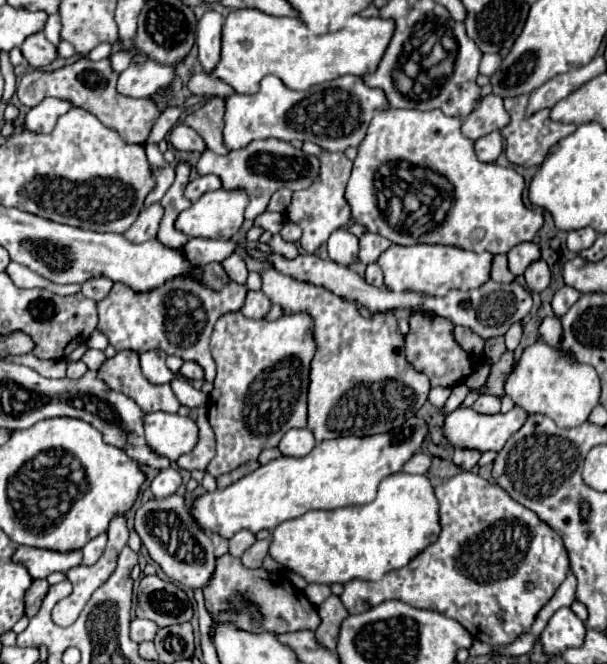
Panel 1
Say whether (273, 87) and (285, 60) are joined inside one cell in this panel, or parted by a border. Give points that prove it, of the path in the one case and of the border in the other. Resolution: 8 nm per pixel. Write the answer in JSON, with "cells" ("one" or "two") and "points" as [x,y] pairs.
{"cells":"two","points":[[247,94],[257,93],[260,88],[260,81],[266,75],[275,75],[278,79],[282,80],[286,87],[292,88],[294,91],[302,91]]}

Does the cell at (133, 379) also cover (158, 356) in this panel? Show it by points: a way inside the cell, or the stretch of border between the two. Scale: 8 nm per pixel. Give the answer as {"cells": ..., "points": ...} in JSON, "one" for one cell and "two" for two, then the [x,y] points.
{"cells":"two","points":[[139,354],[142,373],[144,374],[144,377],[146,377],[146,379],[150,381],[150,383],[153,383],[154,385],[170,384]]}

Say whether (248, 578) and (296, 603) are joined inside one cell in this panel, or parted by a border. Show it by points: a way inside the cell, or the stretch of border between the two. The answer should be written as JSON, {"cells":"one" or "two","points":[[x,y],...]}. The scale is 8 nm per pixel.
{"cells":"one","points":[[269,595]]}

